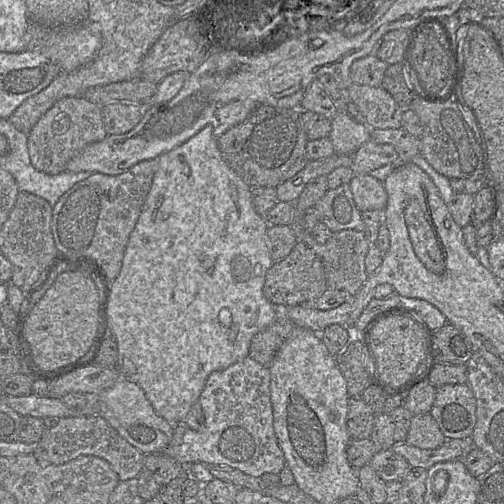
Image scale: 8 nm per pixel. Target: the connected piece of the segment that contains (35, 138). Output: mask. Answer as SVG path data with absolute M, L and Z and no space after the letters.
M82 96L57 101L28 134L28 151L32 165L38 171L57 175L66 171L67 164L85 147L107 137L102 107Z

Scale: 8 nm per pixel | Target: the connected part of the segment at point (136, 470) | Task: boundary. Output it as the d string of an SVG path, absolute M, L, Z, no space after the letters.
M100 415L60 418L55 426L45 430L33 454L39 462L54 465L65 464L80 456L98 456L111 465L119 481L137 478L144 469L144 454L120 436Z

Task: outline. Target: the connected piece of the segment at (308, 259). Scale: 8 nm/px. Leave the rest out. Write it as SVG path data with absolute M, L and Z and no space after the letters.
M297 242L287 257L268 269L263 285L266 299L274 306L296 306L319 298L328 289L324 266L318 255L305 243Z

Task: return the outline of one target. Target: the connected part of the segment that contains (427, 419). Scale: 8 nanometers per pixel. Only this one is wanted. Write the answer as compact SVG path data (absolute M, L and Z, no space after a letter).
M430 413L414 415L411 419L405 442L421 448L436 449L446 438Z

